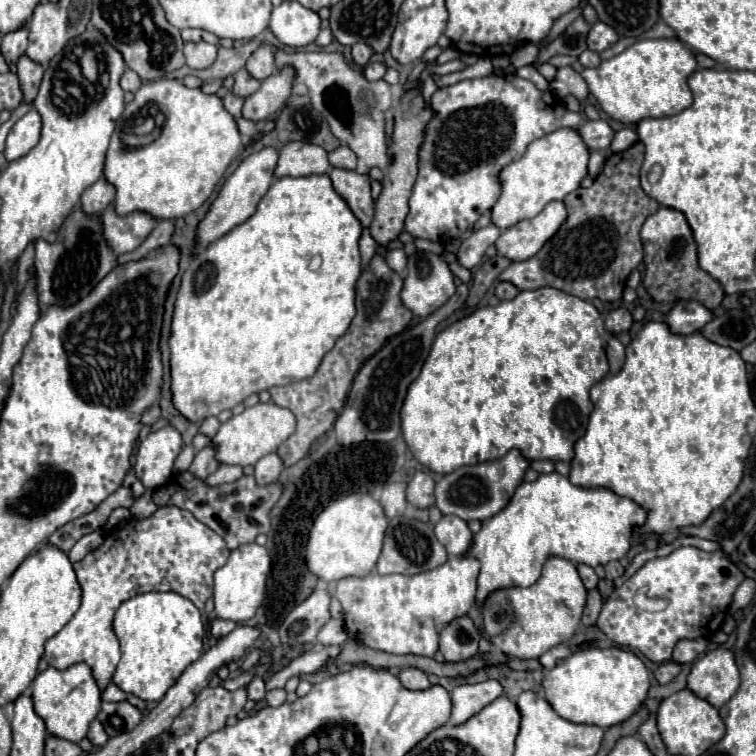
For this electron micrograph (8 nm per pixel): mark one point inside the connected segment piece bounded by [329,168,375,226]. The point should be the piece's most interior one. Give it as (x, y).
(354, 189)

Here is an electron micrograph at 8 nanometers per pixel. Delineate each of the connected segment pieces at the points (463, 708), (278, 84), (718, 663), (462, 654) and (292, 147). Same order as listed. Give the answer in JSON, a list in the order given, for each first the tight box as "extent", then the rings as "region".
[{"extent":[451,680,501,726],"region":[[[487,680],[481,684],[465,684],[457,686],[451,692],[451,726],[465,724],[473,714],[477,714],[481,708],[491,704],[495,698],[501,696],[501,684],[497,680]]]},{"extent":[243,68,293,122],"region":[[[283,68],[277,74],[263,80],[261,88],[245,100],[243,118],[253,120],[253,122],[271,118],[283,106],[283,100],[291,96],[291,84],[293,84],[291,68]]]},{"extent":[687,648,739,708],"region":[[[717,648],[699,658],[687,676],[687,688],[711,706],[721,708],[739,688],[739,670],[733,652]]]},{"extent":[439,616,481,662],"region":[[[469,616],[455,618],[439,636],[439,652],[447,662],[469,660],[479,652],[481,636]]]},{"extent":[275,142,331,178],"region":[[[291,142],[279,150],[275,178],[283,176],[311,176],[327,174],[331,168],[327,152],[315,144]]]}]

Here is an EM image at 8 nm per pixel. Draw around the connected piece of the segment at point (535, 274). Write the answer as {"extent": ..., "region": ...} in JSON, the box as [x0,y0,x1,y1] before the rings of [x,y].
{"extent":[499,142,659,302],"region":[[[635,142],[631,150],[609,156],[601,174],[593,180],[591,188],[577,188],[575,192],[565,196],[563,202],[567,206],[569,218],[559,228],[559,232],[553,236],[553,240],[549,240],[529,260],[511,262],[511,266],[499,276],[499,280],[515,284],[519,290],[531,290],[531,288],[543,288],[543,286],[557,288],[557,280],[559,280],[559,288],[571,296],[577,296],[583,300],[593,300],[593,298],[607,300],[605,296],[601,296],[603,288],[607,288],[607,284],[601,286],[601,280],[605,280],[605,276],[609,272],[609,252],[611,252],[611,302],[619,302],[631,270],[635,270],[639,266],[639,262],[643,260],[643,246],[641,246],[639,230],[641,230],[645,218],[651,216],[653,212],[657,212],[657,208],[659,208],[659,204],[653,198],[649,198],[639,186],[639,166],[643,164],[643,150],[645,150],[643,144]]]}

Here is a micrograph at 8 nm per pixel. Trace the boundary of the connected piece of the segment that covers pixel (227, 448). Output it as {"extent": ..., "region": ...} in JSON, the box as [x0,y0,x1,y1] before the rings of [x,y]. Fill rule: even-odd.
{"extent":[213,402,295,466],"region":[[[273,402],[267,404],[255,404],[251,408],[245,408],[241,414],[233,416],[225,424],[221,424],[219,432],[213,438],[215,448],[215,460],[219,464],[231,464],[231,466],[251,466],[259,458],[273,454],[277,446],[291,436],[295,430],[295,416]]]}

